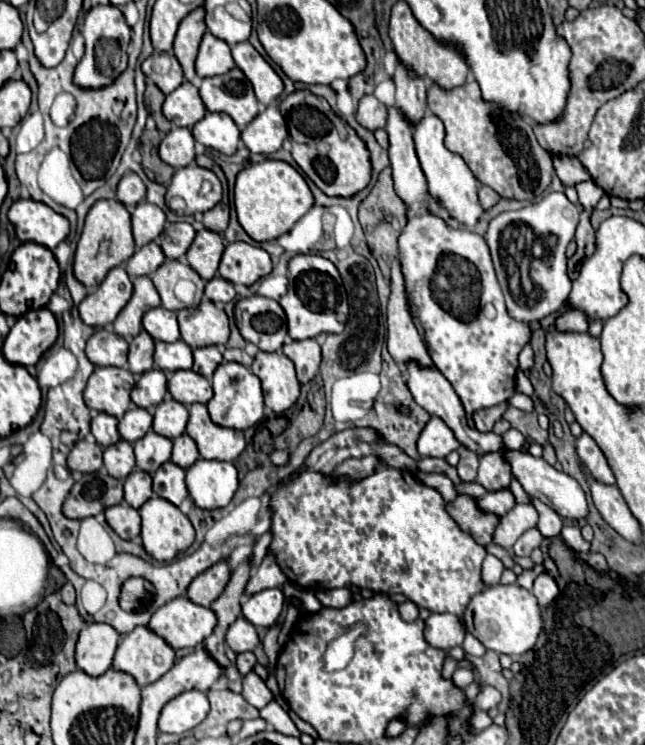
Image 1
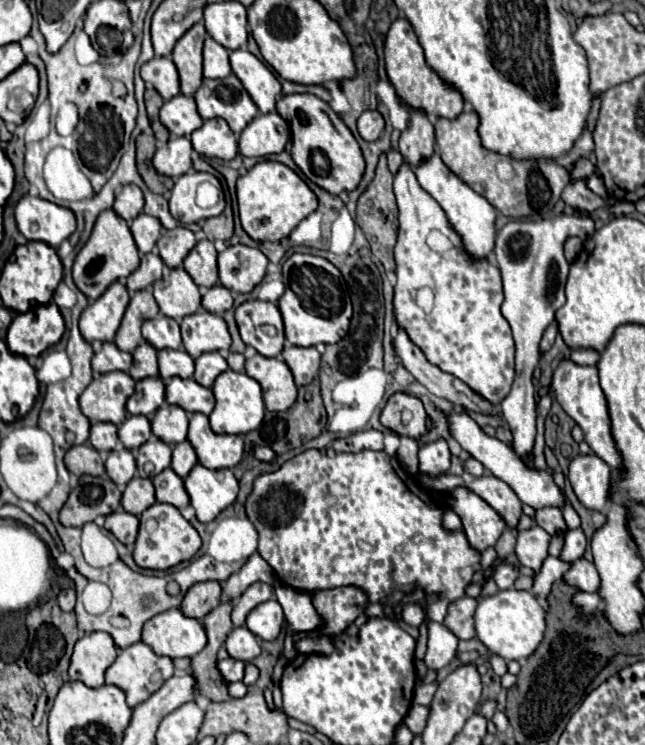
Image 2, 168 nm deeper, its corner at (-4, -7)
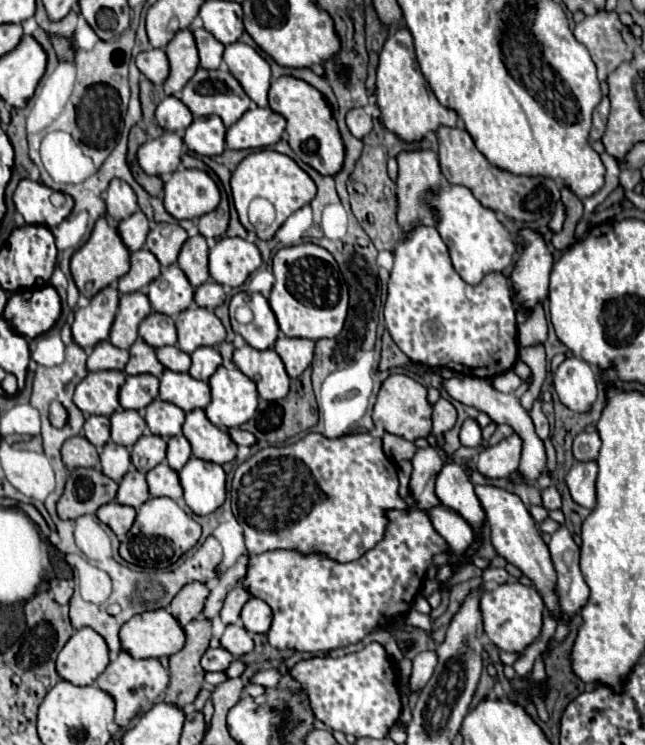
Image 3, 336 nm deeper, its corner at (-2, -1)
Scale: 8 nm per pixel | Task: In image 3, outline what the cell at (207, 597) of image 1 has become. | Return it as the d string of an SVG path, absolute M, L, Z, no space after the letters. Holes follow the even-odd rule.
M202 582L186 584L186 586L174 596L174 600L170 602L168 610L170 610L170 612L174 614L174 618L184 626L184 624L188 624L190 620L202 616L204 602L206 602L208 594L210 594L210 590L208 590L206 584L202 584Z

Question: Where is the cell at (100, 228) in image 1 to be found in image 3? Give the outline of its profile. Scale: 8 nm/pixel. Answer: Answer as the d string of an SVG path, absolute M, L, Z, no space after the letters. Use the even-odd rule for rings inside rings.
M106 216L96 220L88 242L74 252L70 260L70 270L80 294L84 294L86 298L92 298L98 290L114 284L120 276L124 276L130 270L130 250L122 242L118 230L108 224Z

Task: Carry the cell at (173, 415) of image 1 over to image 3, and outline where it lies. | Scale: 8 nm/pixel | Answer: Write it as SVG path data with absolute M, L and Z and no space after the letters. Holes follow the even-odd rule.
M160 398L150 402L150 406L146 406L146 424L150 432L162 436L164 440L170 440L172 436L182 432L184 416L186 414L182 408L178 408L172 402L164 402Z

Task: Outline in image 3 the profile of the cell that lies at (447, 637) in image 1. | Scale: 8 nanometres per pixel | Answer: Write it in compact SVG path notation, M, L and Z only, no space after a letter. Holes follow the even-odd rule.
M424 650L414 658L412 666L412 676L410 676L410 692L424 688L424 684L430 680L434 674L434 668L438 664L438 654L436 650Z

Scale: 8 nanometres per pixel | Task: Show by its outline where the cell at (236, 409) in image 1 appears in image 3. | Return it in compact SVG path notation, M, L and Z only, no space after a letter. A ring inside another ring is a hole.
M220 366L210 378L210 388L212 388L212 402L206 406L206 416L214 426L238 428L256 414L256 406L258 406L256 384L246 374L242 374L238 368L228 370Z

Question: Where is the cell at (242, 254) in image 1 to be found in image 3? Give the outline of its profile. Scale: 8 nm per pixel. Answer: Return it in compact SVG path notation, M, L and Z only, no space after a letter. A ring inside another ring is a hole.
M220 238L210 250L210 276L218 284L238 288L260 268L262 256L256 244L242 238Z

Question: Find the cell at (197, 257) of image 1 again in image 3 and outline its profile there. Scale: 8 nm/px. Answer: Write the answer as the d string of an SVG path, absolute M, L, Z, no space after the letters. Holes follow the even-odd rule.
M202 234L188 238L184 242L180 256L178 256L178 264L194 288L198 288L200 284L204 284L208 280L208 276L210 276L210 272L208 272L208 244Z

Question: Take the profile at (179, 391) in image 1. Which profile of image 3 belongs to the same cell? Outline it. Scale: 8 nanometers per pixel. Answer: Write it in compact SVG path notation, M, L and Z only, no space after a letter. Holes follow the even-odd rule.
M164 370L160 380L160 398L180 406L184 412L194 408L206 408L210 402L210 386L190 374Z

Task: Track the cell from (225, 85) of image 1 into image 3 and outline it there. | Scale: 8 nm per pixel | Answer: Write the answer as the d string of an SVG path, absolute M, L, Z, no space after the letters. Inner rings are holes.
M222 66L218 70L204 70L204 68L200 68L190 78L190 82L184 86L184 90L182 90L182 102L190 108L190 112L196 118L218 114L226 126L232 126L250 108L248 94L242 90L240 82L230 74L230 70L226 66Z

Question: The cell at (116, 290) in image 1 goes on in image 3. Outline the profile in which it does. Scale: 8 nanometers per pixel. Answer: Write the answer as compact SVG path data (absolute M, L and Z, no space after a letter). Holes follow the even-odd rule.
M106 286L90 300L86 308L76 310L72 336L78 346L94 346L110 336L110 328L118 310L118 298L120 292L112 286Z

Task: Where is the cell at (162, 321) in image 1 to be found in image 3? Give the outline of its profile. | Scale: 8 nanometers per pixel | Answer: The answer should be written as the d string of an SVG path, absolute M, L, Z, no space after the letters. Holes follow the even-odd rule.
M152 312L140 324L140 338L146 344L150 344L152 348L160 348L160 346L166 346L166 344L176 344L178 336L176 336L174 320L166 314Z

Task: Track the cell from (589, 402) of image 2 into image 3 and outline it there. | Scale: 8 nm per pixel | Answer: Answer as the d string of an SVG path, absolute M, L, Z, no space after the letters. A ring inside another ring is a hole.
M568 356L554 374L554 390L560 402L570 410L590 412L598 398L598 386L592 366L582 358Z

